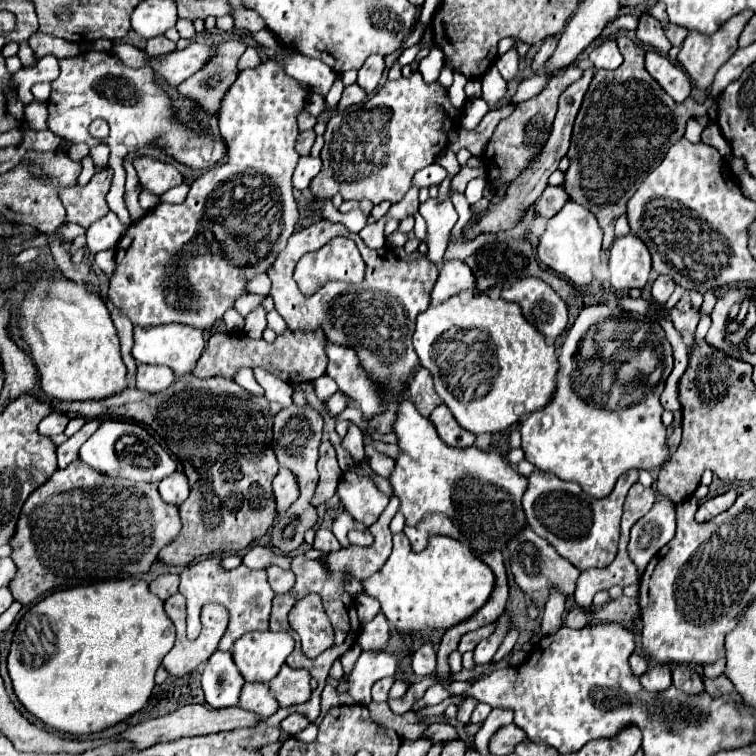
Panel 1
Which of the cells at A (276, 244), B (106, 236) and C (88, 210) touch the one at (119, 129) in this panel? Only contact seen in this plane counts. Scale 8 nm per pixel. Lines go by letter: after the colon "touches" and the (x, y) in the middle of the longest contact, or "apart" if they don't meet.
A: touches (224, 158)
B: touches (119, 218)
C: touches (106, 201)

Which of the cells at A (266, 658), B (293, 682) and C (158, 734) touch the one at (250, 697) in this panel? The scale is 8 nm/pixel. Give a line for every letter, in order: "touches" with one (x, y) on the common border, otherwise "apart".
A: touches (258, 682)
B: touches (273, 695)
C: touches (249, 711)

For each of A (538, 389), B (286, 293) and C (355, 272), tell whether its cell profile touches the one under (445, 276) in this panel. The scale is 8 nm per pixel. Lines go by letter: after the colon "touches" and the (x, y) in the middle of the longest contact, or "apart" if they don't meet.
A: touches (445, 300)
B: touches (433, 285)
C: apart

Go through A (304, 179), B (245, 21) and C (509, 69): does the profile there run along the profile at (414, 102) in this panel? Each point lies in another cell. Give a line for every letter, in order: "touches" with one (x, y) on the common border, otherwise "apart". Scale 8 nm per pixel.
A: touches (319, 170)
B: apart
C: apart

